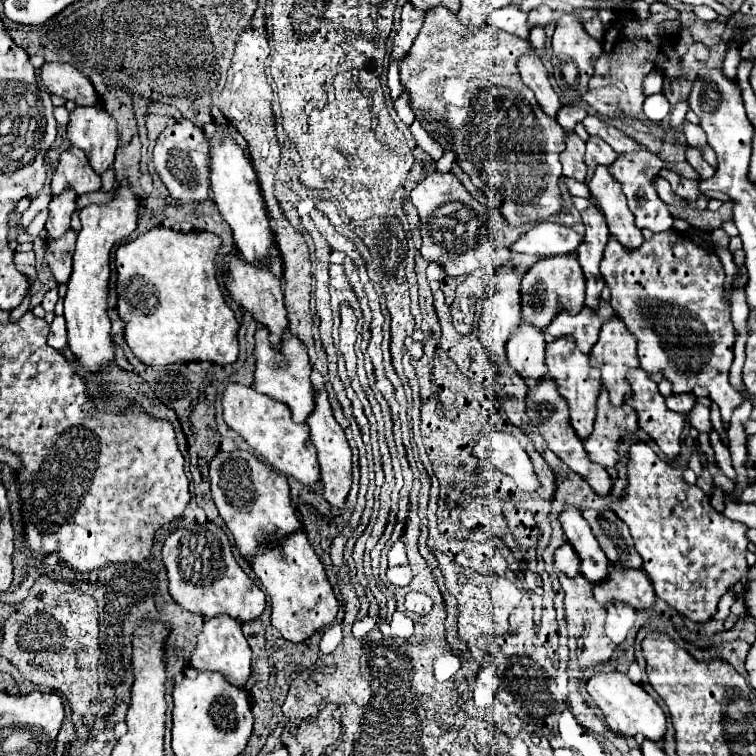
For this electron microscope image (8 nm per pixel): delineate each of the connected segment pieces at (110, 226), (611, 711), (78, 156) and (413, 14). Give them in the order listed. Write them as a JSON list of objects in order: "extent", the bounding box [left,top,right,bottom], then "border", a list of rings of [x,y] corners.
[{"extent":[64,184,138,374],"border":[[[128,184],[116,188],[116,198],[108,204],[92,204],[80,210],[82,220],[82,232],[78,234],[76,248],[74,248],[74,270],[68,280],[68,294],[64,298],[64,318],[68,322],[68,348],[72,350],[78,364],[84,368],[84,372],[100,374],[106,372],[114,364],[114,342],[110,336],[110,318],[106,314],[108,310],[108,280],[110,280],[110,250],[114,244],[124,242],[134,230],[136,230],[136,216],[138,216],[138,202],[132,198],[132,190],[128,190]]]},{"extent":[586,672,666,742],"border":[[[598,672],[586,682],[586,692],[592,702],[602,710],[612,732],[622,736],[642,736],[660,742],[666,734],[666,716],[656,700],[638,684],[632,684],[626,674],[620,672]]]},{"extent":[52,148,102,196],"border":[[[80,148],[62,152],[60,164],[52,176],[52,196],[60,196],[64,190],[74,190],[76,196],[98,192],[102,188],[100,176],[88,166],[88,158]]]},{"extent":[390,2,424,62],"border":[[[408,2],[408,4],[402,8],[400,30],[398,30],[396,38],[394,38],[394,48],[392,48],[390,60],[394,60],[394,62],[396,62],[396,60],[402,60],[402,58],[408,54],[408,50],[410,50],[416,34],[418,34],[420,28],[422,28],[422,22],[424,22],[424,14],[420,14],[418,10],[412,10],[412,4]]]}]

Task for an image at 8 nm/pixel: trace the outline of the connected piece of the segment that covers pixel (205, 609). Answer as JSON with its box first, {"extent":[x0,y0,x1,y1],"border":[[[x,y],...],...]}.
{"extent":[162,522,264,622],"border":[[[214,522],[200,524],[194,530],[180,528],[172,532],[164,542],[162,558],[168,574],[168,592],[184,610],[202,618],[228,614],[236,622],[252,622],[264,612],[264,592],[238,566],[226,532]]]}

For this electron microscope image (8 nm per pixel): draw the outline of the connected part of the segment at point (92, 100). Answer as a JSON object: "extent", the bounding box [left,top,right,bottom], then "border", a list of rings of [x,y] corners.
{"extent":[40,64,100,106],"border":[[[44,64],[40,68],[40,80],[50,94],[72,100],[78,106],[96,106],[100,102],[100,96],[92,82],[70,64]]]}

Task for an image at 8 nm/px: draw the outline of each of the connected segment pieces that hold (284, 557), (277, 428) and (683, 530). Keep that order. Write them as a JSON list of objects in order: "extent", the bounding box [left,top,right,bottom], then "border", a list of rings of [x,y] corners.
[{"extent":[252,530,338,644],"border":[[[302,530],[292,534],[292,538],[288,538],[288,542],[282,542],[280,546],[268,550],[268,556],[264,556],[264,554],[256,556],[252,560],[252,570],[258,576],[258,580],[262,582],[262,586],[266,588],[266,592],[272,600],[272,626],[282,634],[282,638],[298,644],[298,642],[308,640],[316,630],[320,630],[324,626],[330,626],[334,622],[334,618],[338,614],[338,600],[336,600],[336,596],[332,592],[332,586],[326,578],[322,562],[314,554],[312,546],[308,542],[308,536]]]},{"extent":[222,384,320,486],"border":[[[228,384],[222,396],[224,406],[224,422],[238,432],[250,448],[254,448],[276,472],[296,478],[298,482],[312,486],[320,480],[320,466],[316,460],[316,450],[310,446],[310,430],[308,424],[292,422],[292,414],[288,406],[276,402],[268,396],[258,394],[252,386]]]},{"extent":[612,442,750,624],"border":[[[644,442],[632,444],[628,462],[628,488],[626,494],[616,504],[612,504],[612,510],[630,528],[634,546],[644,560],[644,570],[652,580],[656,596],[668,602],[678,614],[704,624],[716,614],[720,596],[748,574],[746,564],[746,552],[750,544],[746,538],[748,526],[734,522],[726,516],[720,516],[710,506],[710,498],[700,488],[688,486],[682,476],[670,474],[672,464],[662,462],[660,456],[648,444]]]}]

